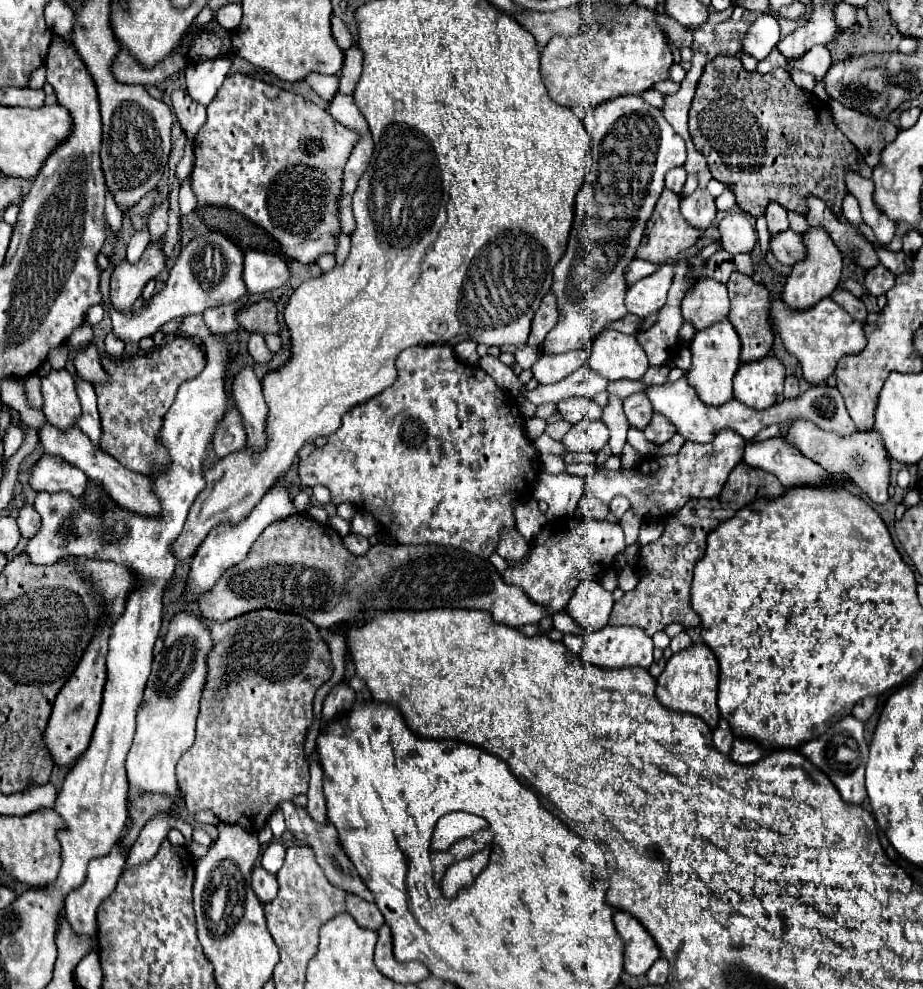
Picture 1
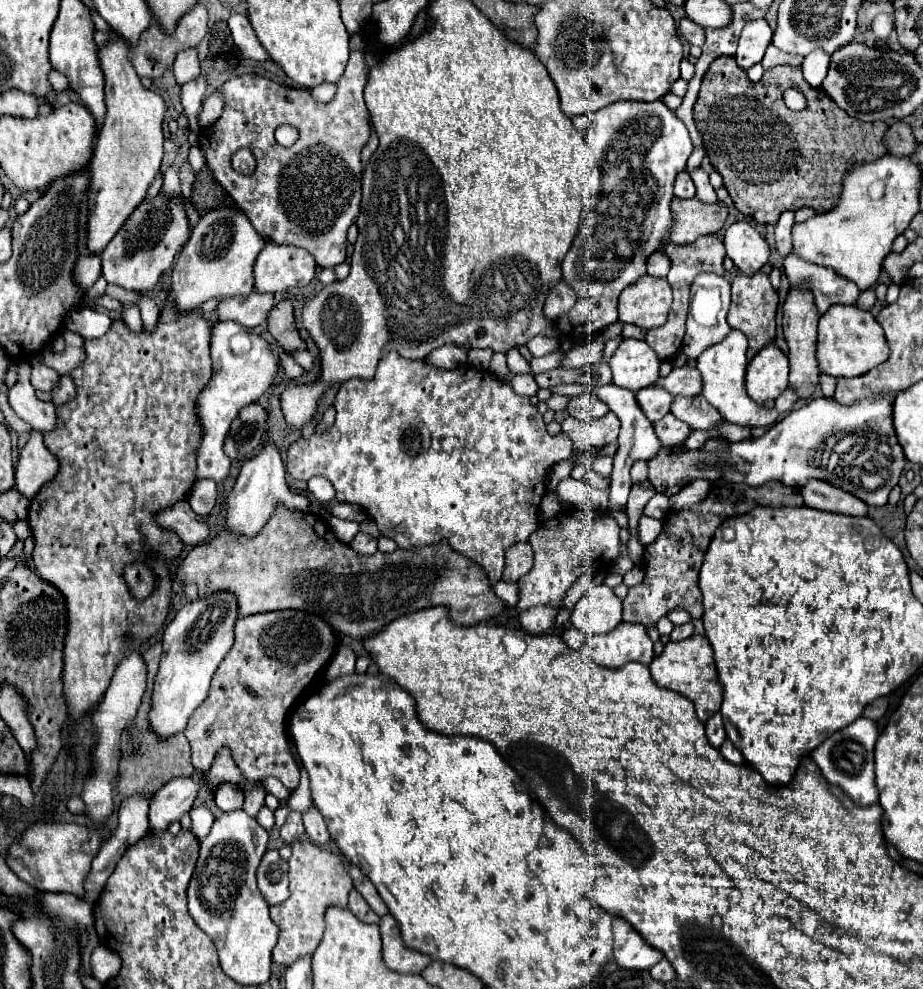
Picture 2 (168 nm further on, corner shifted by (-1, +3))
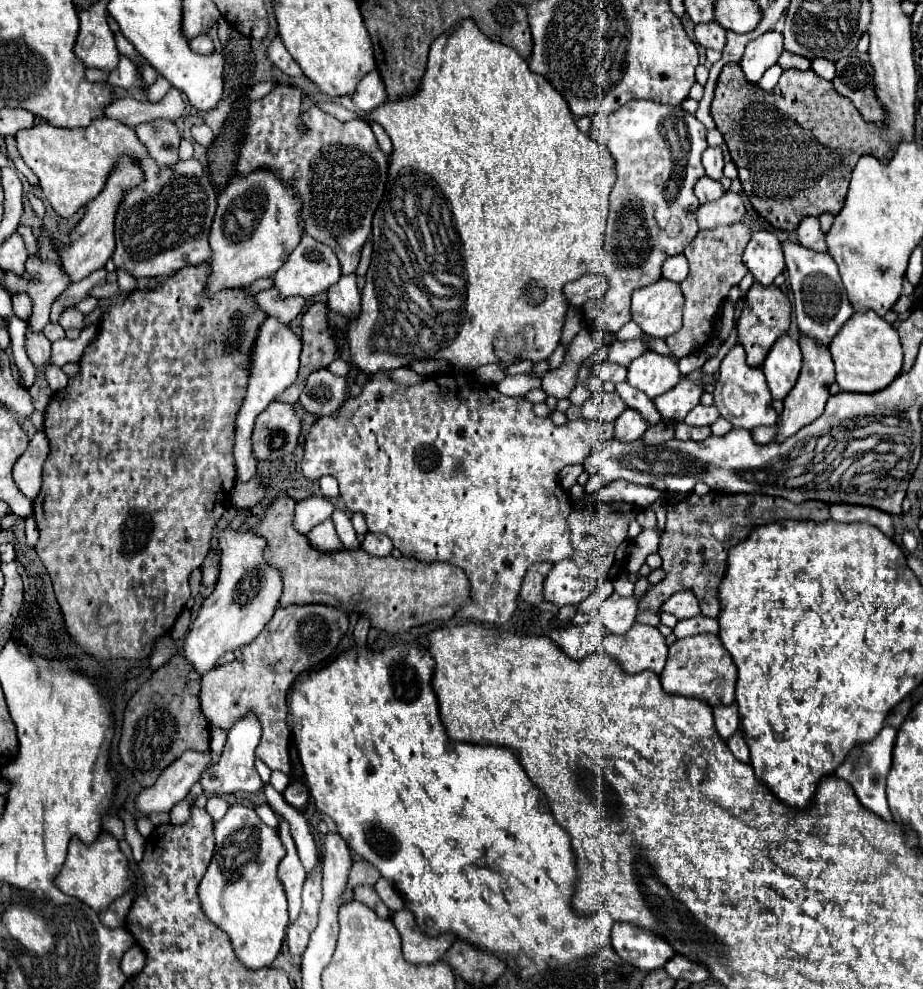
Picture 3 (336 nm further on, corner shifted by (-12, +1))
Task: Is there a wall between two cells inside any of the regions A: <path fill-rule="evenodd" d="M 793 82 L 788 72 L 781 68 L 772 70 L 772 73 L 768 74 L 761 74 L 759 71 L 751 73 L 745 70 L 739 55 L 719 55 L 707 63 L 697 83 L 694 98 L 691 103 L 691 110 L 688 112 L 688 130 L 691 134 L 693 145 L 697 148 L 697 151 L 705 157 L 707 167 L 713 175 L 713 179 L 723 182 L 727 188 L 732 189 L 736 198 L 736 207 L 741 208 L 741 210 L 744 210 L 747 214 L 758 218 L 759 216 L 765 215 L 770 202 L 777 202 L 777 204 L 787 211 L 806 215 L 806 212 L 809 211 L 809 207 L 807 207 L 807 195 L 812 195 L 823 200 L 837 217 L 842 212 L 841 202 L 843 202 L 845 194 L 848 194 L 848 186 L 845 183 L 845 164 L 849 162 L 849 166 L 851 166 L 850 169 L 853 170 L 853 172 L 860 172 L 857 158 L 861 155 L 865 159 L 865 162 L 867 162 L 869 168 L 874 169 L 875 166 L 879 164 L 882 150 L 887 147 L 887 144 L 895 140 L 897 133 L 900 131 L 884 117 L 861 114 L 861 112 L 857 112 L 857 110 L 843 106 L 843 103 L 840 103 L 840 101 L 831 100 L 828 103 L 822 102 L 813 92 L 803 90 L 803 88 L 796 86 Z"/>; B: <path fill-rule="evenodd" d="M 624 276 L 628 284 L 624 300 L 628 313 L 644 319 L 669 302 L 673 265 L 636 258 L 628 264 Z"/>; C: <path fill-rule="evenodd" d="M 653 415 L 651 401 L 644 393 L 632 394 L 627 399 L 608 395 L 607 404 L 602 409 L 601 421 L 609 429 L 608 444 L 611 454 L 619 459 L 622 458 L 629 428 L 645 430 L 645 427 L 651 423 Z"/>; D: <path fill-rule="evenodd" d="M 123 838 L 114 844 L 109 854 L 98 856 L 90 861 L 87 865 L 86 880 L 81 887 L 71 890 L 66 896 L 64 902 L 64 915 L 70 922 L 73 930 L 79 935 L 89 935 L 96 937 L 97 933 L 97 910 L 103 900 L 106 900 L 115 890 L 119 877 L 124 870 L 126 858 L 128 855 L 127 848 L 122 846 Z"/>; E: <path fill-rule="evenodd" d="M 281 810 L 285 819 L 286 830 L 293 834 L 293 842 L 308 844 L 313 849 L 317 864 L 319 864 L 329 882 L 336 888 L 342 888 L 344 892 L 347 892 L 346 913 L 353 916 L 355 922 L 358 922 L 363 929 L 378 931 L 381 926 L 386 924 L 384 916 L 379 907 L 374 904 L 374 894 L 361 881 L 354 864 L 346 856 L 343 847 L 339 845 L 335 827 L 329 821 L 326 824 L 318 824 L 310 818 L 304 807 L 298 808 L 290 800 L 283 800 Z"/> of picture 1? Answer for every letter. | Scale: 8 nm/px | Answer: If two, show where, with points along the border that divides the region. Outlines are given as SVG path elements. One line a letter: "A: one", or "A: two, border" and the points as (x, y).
A: two, border (828, 103), (835, 125), (860, 154)
B: two, border (661, 265), (656, 271), (628, 285)
C: two, border (623, 399), (623, 415), (630, 426)
D: one
E: two, border (347, 893), (354, 893), (373, 903)

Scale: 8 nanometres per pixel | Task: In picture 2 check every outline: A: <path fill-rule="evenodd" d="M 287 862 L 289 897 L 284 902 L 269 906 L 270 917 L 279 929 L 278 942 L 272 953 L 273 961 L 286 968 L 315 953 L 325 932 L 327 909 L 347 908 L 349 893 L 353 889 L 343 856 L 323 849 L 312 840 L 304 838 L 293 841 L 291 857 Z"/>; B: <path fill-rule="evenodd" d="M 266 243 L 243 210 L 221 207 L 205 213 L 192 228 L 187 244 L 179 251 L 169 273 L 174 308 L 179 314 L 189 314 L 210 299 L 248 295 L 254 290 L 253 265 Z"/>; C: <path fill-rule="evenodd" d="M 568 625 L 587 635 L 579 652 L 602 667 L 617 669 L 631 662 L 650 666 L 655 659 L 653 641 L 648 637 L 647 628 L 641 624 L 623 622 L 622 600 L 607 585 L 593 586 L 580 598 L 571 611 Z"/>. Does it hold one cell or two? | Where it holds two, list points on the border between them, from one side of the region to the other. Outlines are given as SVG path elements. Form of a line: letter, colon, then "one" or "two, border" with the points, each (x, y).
A: one
B: one
C: two, border (622, 622), (620, 621), (607, 632), (587, 636)

